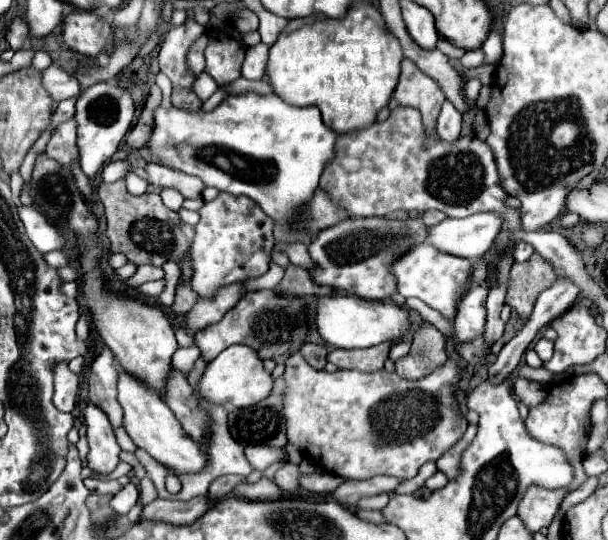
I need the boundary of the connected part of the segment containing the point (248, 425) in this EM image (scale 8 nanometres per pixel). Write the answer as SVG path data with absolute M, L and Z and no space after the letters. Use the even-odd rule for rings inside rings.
M283 377L275 381L271 395L259 405L229 413L229 431L241 445L285 447Z

